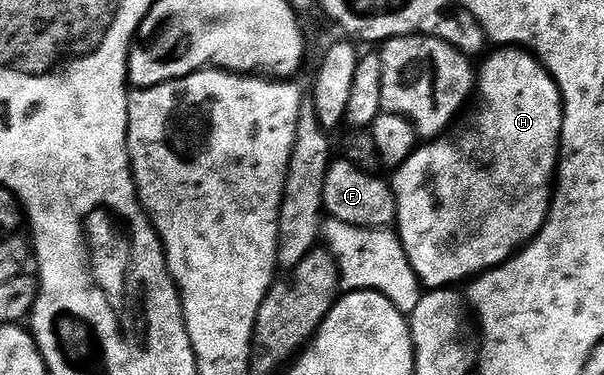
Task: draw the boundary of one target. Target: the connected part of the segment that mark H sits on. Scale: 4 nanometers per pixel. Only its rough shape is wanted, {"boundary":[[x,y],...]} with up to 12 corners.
{"boundary":[[492,48],[479,110],[394,170],[395,221],[428,290],[539,234],[563,96]]}

